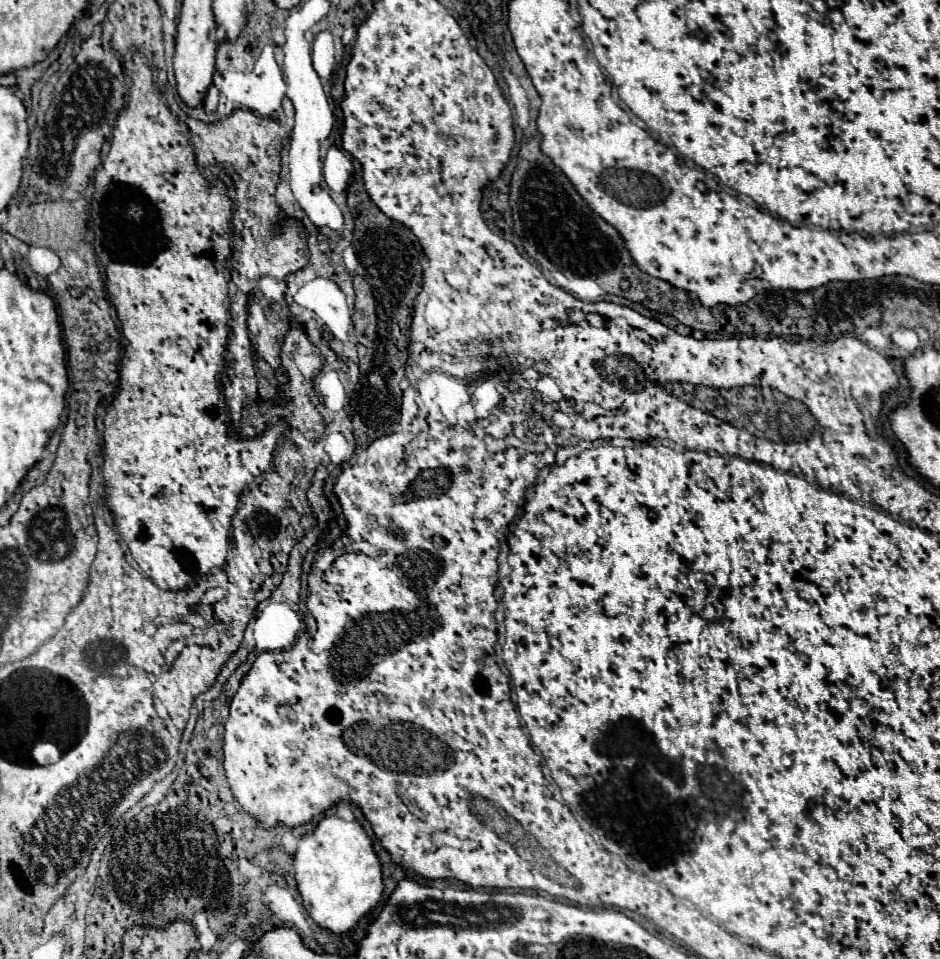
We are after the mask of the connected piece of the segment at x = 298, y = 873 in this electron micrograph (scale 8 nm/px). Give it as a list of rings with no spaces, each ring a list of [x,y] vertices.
[[[323,817],[313,831],[299,839],[293,869],[303,907],[317,925],[333,933],[351,931],[365,913],[377,907],[383,895],[381,861],[373,849],[373,839],[359,821]]]

